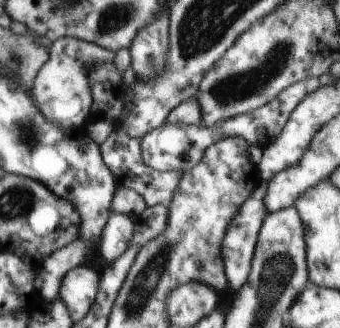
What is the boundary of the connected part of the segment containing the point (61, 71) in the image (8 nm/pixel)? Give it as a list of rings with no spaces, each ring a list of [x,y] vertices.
[[[60,37],[49,47],[49,61],[39,69],[29,90],[37,109],[61,127],[80,127],[88,122],[93,105],[92,86],[87,71],[93,65],[114,63],[115,54],[109,49],[75,37]]]

